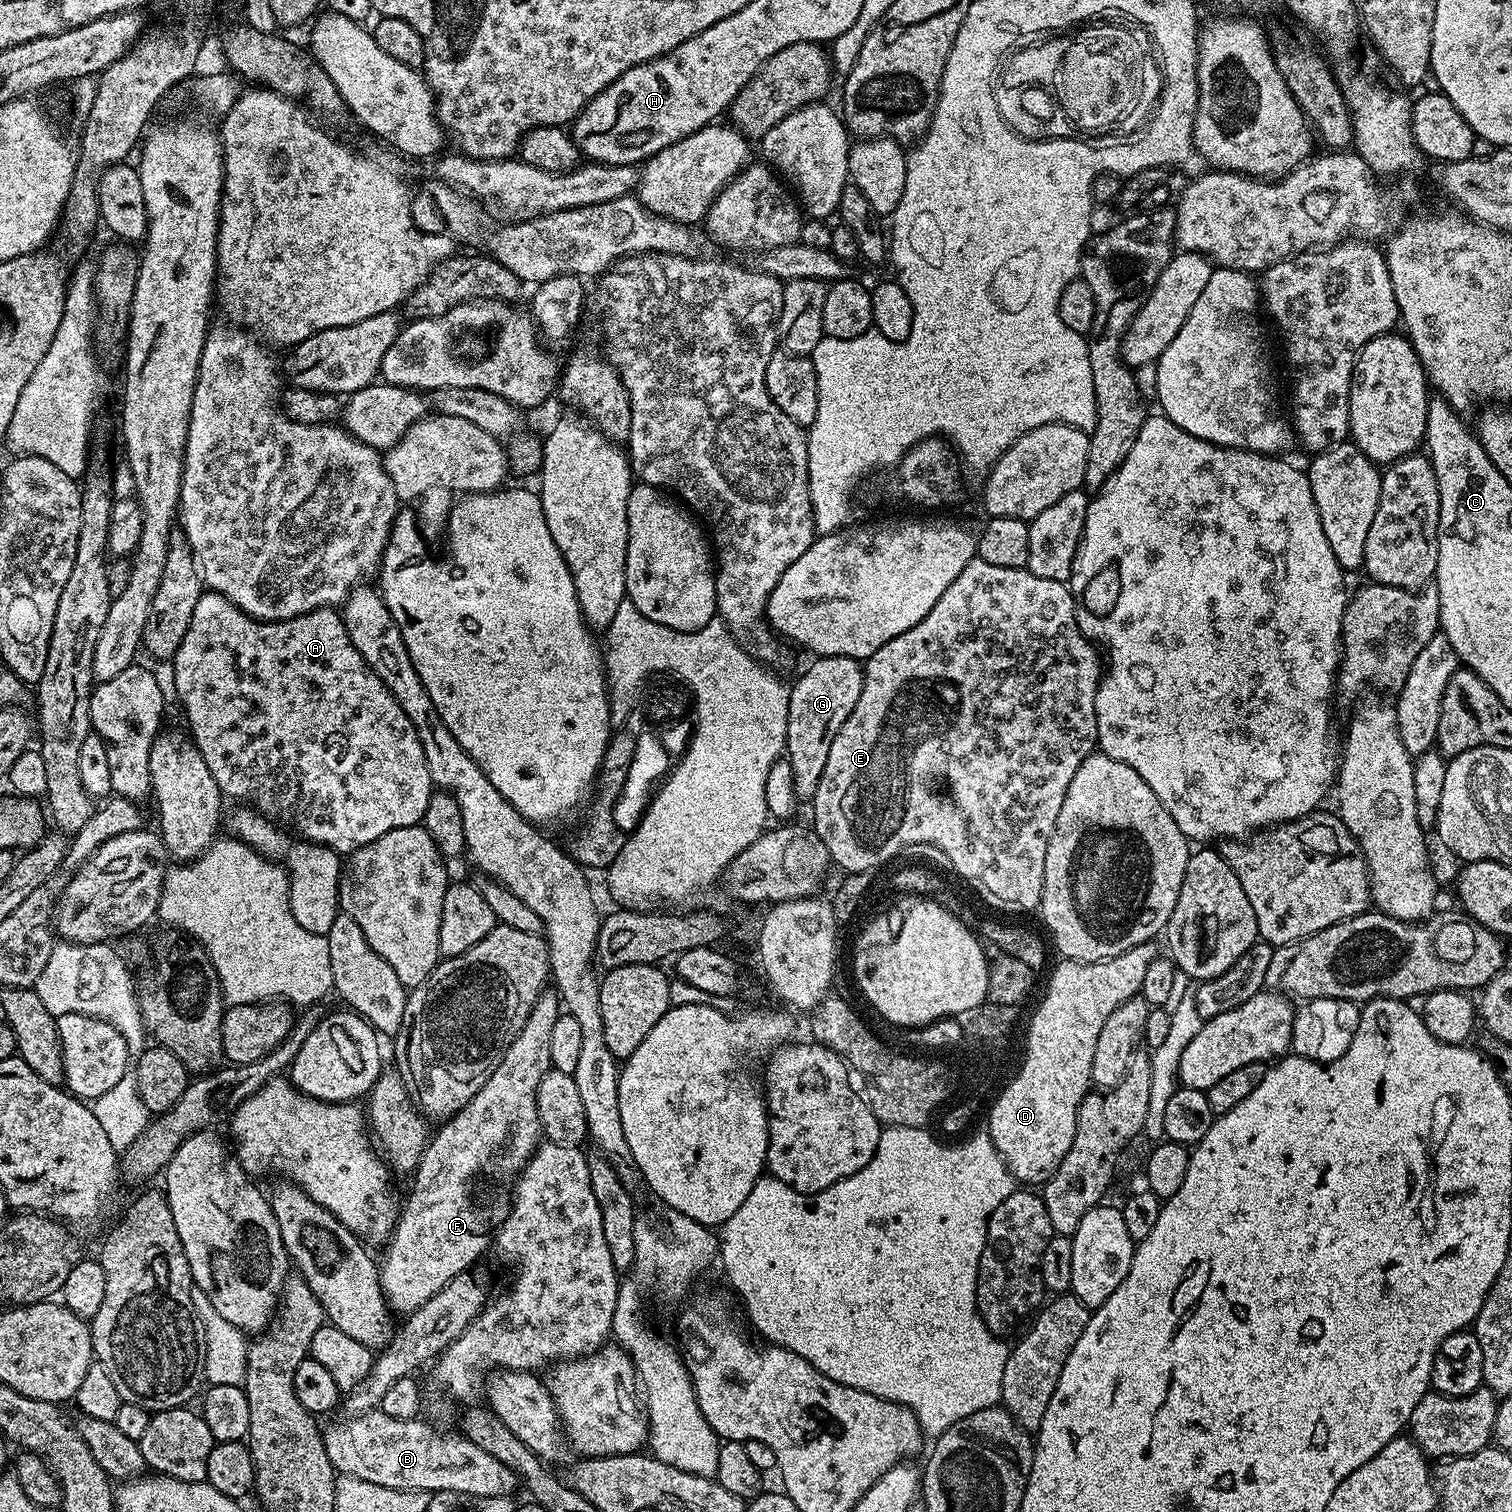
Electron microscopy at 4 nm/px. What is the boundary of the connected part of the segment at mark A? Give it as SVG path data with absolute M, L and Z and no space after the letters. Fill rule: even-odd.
M211 590L201 591L198 606L194 606L194 614L186 630L186 638L182 638L170 661L170 667L172 684L188 714L191 739L202 758L206 758L206 766L210 766L210 774L214 774L214 782L225 797L233 796L240 800L236 802L251 806L261 816L279 822L309 844L321 844L341 854L357 852L362 846L382 838L382 834L390 834L390 830L402 830L423 821L434 785L426 754L422 750L422 742L418 738L418 730L414 730L410 718L406 718L406 710L398 706L394 694L384 685L382 678L368 665L366 658L358 654L354 642L350 642L344 617L336 608L319 608L289 620L261 622L253 616L247 616L238 605L231 604L222 594Z

